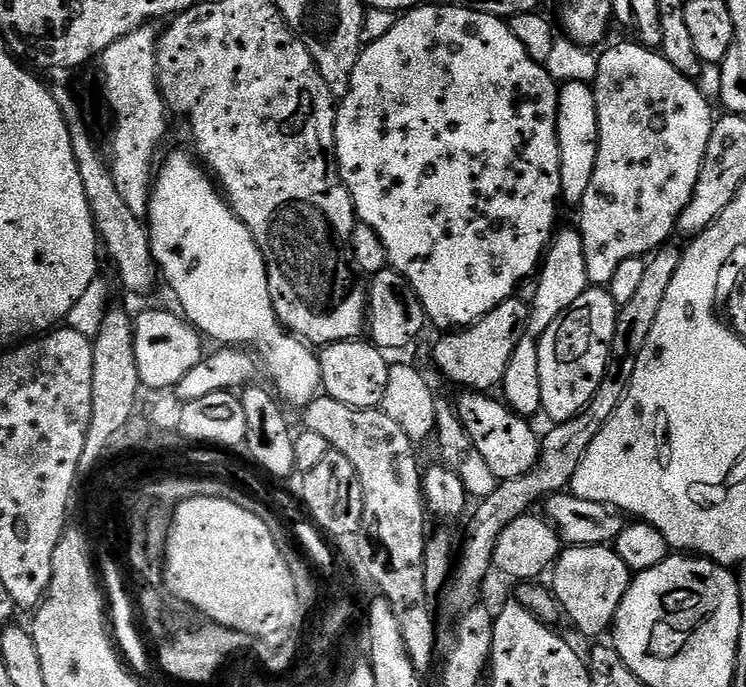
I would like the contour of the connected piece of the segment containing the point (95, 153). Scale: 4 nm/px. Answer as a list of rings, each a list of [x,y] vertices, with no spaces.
[[[52,88],[54,102],[58,102],[58,110],[62,110],[62,118],[68,123],[70,130],[70,146],[74,146],[74,158],[78,162],[78,174],[82,178],[82,186],[86,190],[88,205],[92,211],[92,221],[96,224],[96,235],[99,243],[108,251],[120,280],[128,292],[136,296],[148,296],[158,284],[156,259],[152,256],[152,247],[148,237],[147,223],[122,202],[122,194],[118,194],[118,186],[114,186],[112,170],[107,159],[100,157],[100,148],[84,121],[84,112],[78,101],[72,97],[68,88]]]

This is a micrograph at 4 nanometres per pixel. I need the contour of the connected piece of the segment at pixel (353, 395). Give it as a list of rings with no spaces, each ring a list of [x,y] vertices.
[[[367,339],[343,340],[323,345],[319,349],[318,379],[323,395],[355,408],[378,408],[386,398],[390,377],[390,360],[385,353]]]

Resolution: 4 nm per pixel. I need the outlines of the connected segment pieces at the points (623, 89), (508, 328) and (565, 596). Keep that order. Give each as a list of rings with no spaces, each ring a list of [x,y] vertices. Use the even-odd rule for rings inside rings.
[[[635,42],[627,43],[616,44],[613,48],[605,47],[603,49],[605,52],[599,53],[598,74],[594,81],[596,105],[598,106],[598,134],[600,135],[598,158],[594,166],[594,178],[590,178],[590,186],[586,189],[582,202],[578,205],[578,212],[580,212],[578,231],[582,238],[582,246],[586,250],[586,274],[588,275],[589,285],[592,286],[611,285],[614,270],[618,270],[618,266],[622,266],[622,262],[626,262],[635,256],[647,257],[671,241],[668,239],[671,238],[672,232],[677,231],[678,218],[686,210],[686,206],[694,194],[694,188],[698,186],[698,174],[702,170],[702,162],[706,158],[706,146],[710,142],[714,123],[713,105],[700,93],[695,79],[683,76],[681,72],[674,70],[674,66],[670,66],[670,62],[666,62],[666,58],[659,51],[643,48]]]
[[[519,298],[503,300],[490,314],[481,320],[469,324],[467,328],[449,331],[441,335],[433,352],[434,367],[460,390],[487,393],[488,388],[500,386],[504,381],[506,366],[518,350],[518,342],[528,335],[528,317],[530,308]]]
[[[595,544],[594,546],[568,546],[561,551],[551,569],[550,591],[560,603],[563,615],[584,636],[600,636],[613,627],[618,606],[632,585],[633,572],[626,562],[618,558],[615,547]]]

